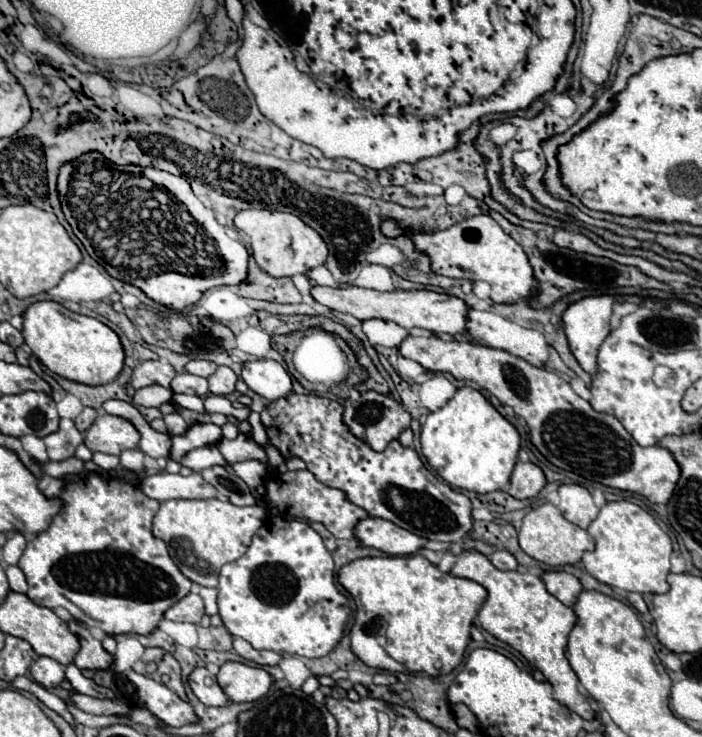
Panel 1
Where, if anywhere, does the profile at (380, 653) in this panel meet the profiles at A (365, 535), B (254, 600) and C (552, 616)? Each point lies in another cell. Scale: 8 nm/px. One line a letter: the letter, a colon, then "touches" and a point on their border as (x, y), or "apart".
A: touches (403, 555)
B: touches (350, 621)
C: touches (477, 583)

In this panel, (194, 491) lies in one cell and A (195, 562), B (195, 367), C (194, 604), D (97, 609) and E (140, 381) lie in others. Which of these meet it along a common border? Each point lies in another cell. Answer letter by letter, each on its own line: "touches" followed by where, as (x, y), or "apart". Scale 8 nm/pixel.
A: touches (188, 498)
B: apart
C: apart
D: touches (147, 496)
E: apart

